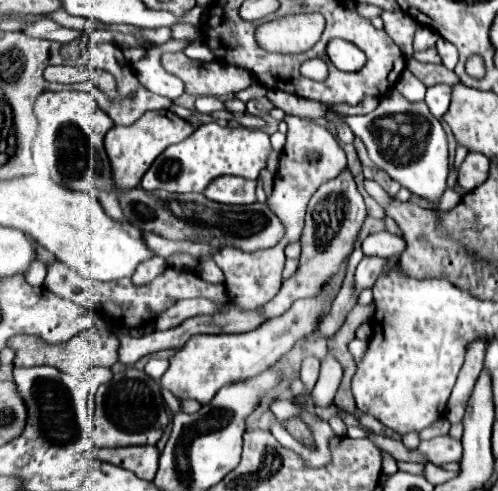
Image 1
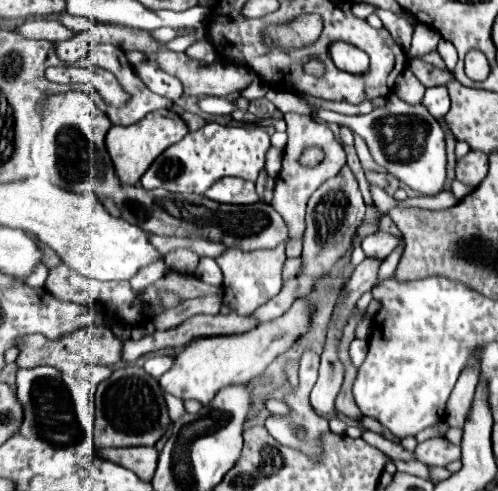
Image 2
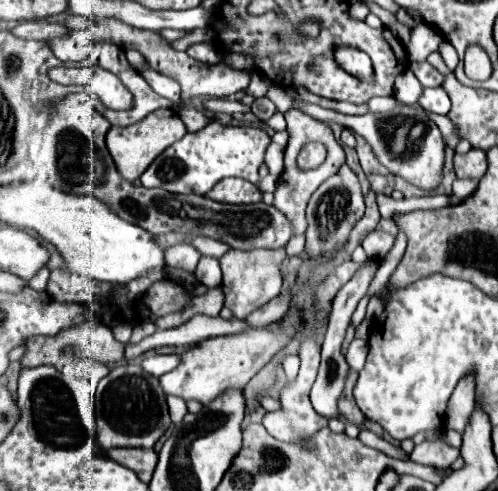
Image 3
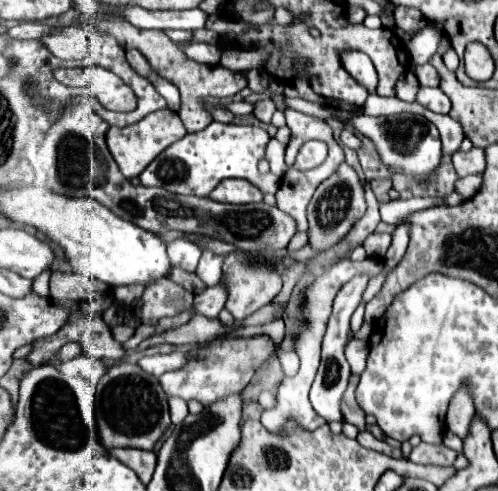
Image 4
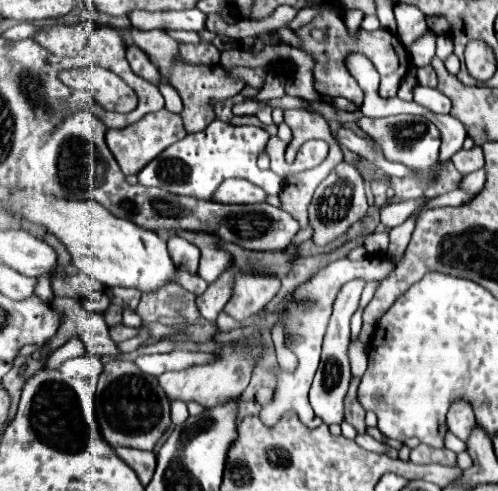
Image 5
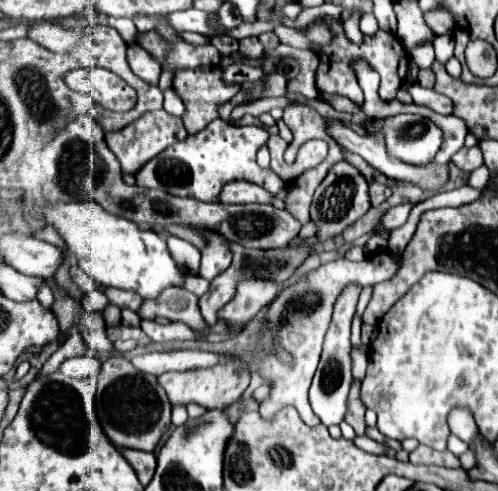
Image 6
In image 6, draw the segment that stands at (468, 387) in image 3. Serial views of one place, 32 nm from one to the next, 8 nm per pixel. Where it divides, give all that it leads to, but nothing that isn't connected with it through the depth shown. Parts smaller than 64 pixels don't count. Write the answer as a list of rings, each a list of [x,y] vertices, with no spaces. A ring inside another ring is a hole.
[[[454,408],[448,416],[448,424],[450,424],[450,432],[468,444],[478,434],[474,416],[470,414],[468,408]]]

